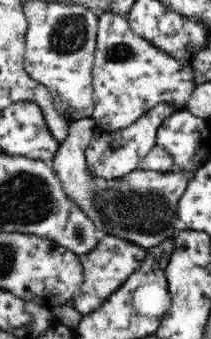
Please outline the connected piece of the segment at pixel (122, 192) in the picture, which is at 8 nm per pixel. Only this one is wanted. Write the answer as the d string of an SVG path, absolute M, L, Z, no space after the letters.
M92 118L70 123L67 138L59 145L50 165L60 180L65 194L93 221L101 235L113 235L135 243L145 249L161 244L177 234L178 200L190 181L186 170L155 172L134 170L121 178L107 180L89 171L85 150L97 132Z

